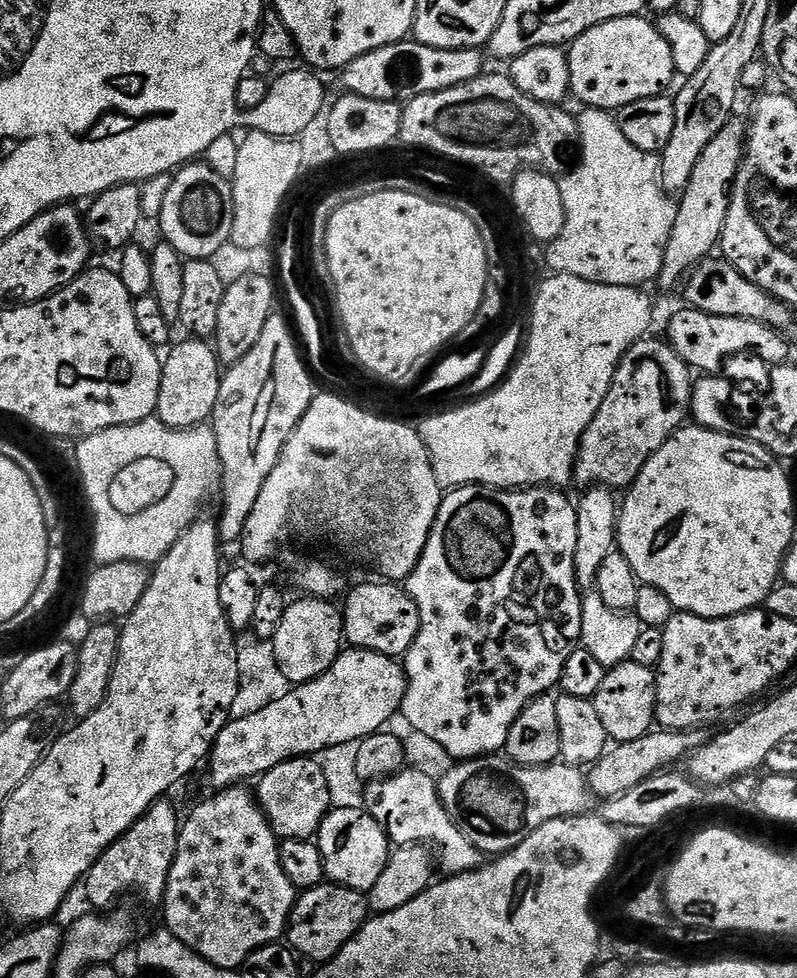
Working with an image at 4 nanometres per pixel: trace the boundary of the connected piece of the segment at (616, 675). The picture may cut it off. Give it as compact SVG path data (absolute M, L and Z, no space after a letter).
M630 658L622 664L615 664L607 669L602 678L602 686L598 686L598 694L591 699L594 710L598 710L598 718L606 729L609 741L616 744L634 742L634 738L642 738L653 731L656 719L656 674L646 666L638 666Z

